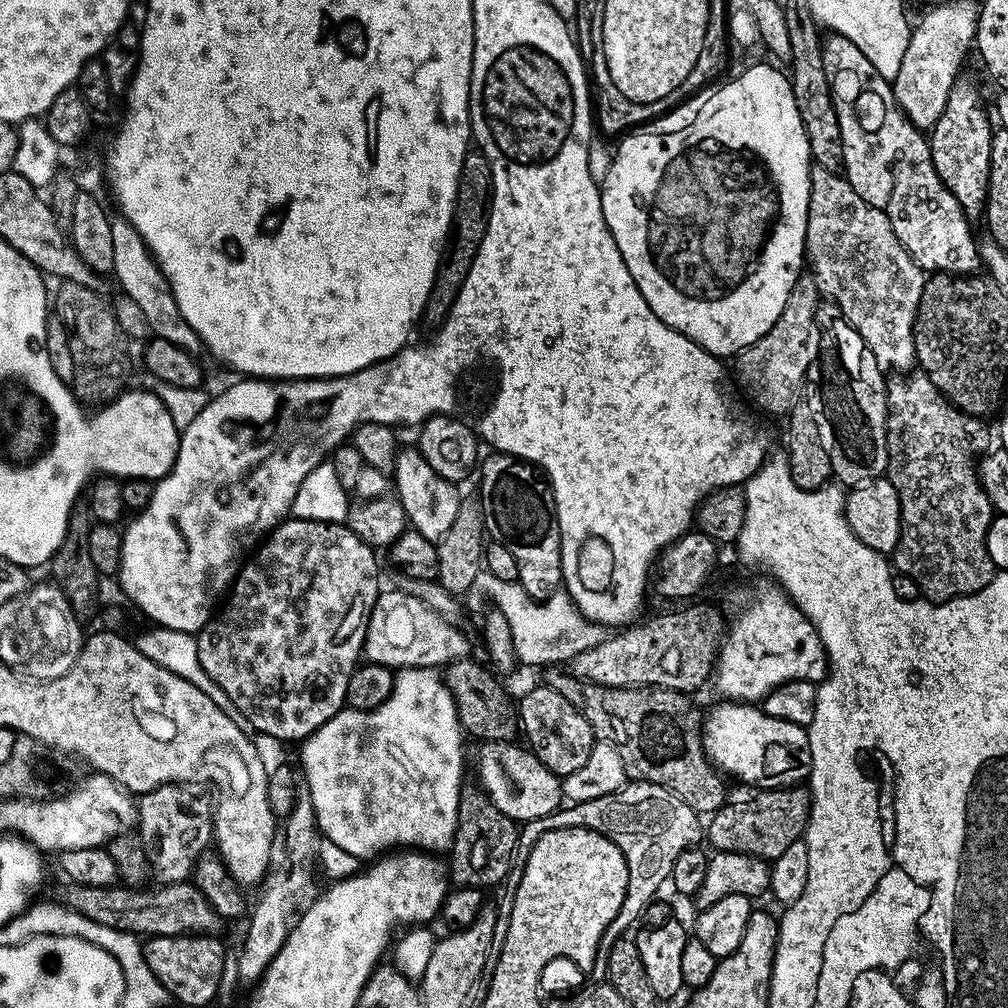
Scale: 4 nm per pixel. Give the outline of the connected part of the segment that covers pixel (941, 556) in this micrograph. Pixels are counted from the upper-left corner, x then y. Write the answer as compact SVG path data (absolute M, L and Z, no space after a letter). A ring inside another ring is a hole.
M916 370L910 375L894 376L887 383L887 454L888 454L888 470L886 479L894 486L894 490L898 490L899 508L900 508L900 541L895 552L891 553L890 560L894 565L895 571L901 576L909 576L914 578L915 584L918 586L921 595L933 604L944 604L946 601L953 600L959 596L969 596L978 590L982 590L982 586L986 586L996 575L997 568L990 558L990 554L986 550L986 534L992 525L994 509L990 498L984 492L984 487L980 484L978 475L978 464L972 455L975 452L984 454L989 451L988 445L988 428L983 419L978 416L967 416L962 409L956 408L949 400L941 394L936 386L930 382L930 378L925 376L923 372Z

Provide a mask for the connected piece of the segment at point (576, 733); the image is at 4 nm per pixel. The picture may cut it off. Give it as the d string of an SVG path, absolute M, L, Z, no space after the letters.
M547 686L530 689L521 700L518 700L518 724L522 729L522 736L524 732L525 738L528 739L527 747L539 758L542 766L549 768L558 777L563 778L574 774L574 770L578 770L584 765L586 758L590 758L590 750L594 743L590 722L586 722L584 715L570 702L566 702L566 698L558 694L558 690Z

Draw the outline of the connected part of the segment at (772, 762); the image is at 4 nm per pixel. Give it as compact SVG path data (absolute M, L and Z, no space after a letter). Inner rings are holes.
M720 702L702 720L704 753L721 773L729 772L760 790L784 786L795 776L811 777L812 755L805 728L794 722L770 718L763 707L752 702Z

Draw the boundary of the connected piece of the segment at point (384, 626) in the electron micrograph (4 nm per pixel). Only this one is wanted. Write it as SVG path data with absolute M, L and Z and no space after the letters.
M387 589L381 591L372 607L362 654L367 663L381 664L393 670L439 669L453 660L465 660L472 654L467 636L458 627L403 589Z

